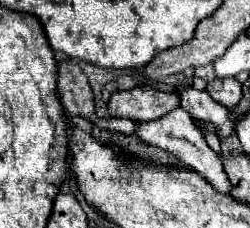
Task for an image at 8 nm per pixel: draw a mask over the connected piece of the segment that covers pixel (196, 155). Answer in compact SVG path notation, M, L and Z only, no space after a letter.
M176 108L172 110L170 114L158 118L158 120L152 120L152 122L144 122L138 126L138 136L146 142L146 144L152 144L152 146L158 146L170 154L174 154L176 158L180 158L184 164L188 164L192 170L196 170L198 174L202 174L206 178L206 182L210 182L214 186L216 192L220 194L230 194L232 192L232 184L222 168L222 158L206 144L202 132L194 126L194 120L190 118L190 114L186 114L186 110L182 108Z

